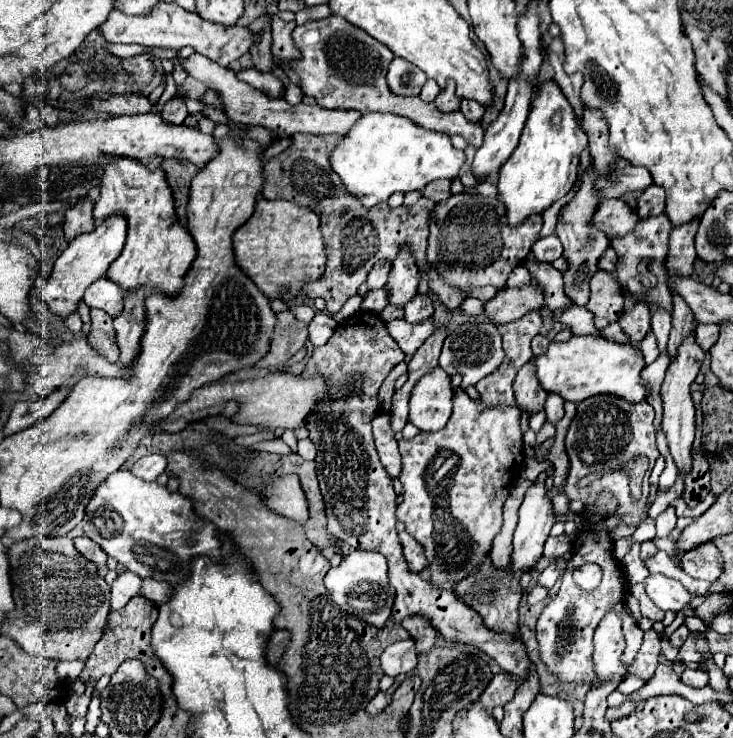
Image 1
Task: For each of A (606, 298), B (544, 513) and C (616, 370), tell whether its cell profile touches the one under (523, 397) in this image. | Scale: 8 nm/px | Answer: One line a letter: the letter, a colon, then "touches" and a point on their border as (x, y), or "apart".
A: apart
B: apart
C: touches (536, 378)

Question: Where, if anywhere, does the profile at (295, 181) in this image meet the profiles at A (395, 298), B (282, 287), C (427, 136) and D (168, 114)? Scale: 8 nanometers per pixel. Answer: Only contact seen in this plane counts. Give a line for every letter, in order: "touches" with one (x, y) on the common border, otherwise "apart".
A: touches (411, 255)
B: touches (318, 228)
C: touches (346, 185)
D: apart

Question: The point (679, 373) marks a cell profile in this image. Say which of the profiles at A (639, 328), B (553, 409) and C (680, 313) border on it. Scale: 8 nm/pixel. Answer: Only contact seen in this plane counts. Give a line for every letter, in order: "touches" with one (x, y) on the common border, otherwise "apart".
A: apart
B: apart
C: touches (679, 346)

